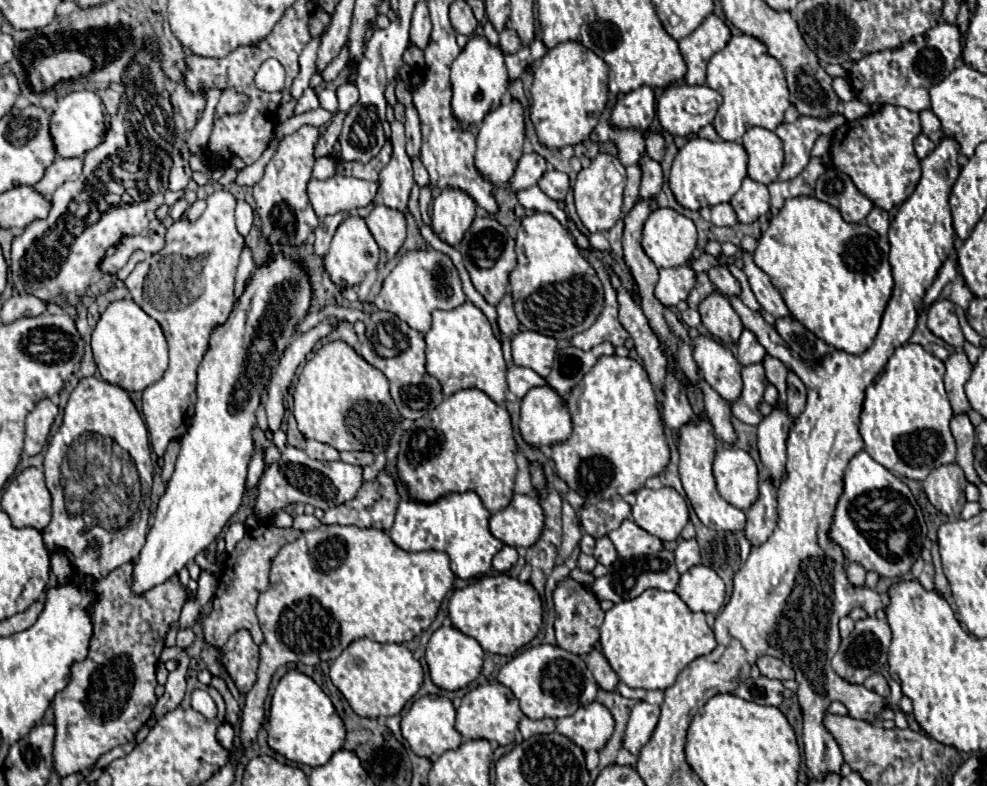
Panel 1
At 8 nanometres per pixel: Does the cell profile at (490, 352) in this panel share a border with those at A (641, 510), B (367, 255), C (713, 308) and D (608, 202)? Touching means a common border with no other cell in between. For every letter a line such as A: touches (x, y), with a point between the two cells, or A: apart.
A: apart
B: apart
C: apart
D: apart

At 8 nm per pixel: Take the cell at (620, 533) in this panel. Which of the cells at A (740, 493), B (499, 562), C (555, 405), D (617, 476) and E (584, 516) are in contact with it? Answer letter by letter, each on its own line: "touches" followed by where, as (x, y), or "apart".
A: apart
B: apart
C: apart
D: apart
E: touches (619, 525)

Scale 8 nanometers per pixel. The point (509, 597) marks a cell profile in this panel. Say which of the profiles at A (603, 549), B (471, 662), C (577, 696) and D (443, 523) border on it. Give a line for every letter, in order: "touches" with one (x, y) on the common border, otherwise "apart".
A: apart
B: touches (468, 635)
C: touches (522, 648)
D: touches (480, 576)

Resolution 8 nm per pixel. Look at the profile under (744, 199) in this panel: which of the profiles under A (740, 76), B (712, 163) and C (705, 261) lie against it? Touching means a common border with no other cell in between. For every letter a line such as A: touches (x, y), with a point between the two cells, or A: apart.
A: apart
B: touches (738, 189)
C: apart

